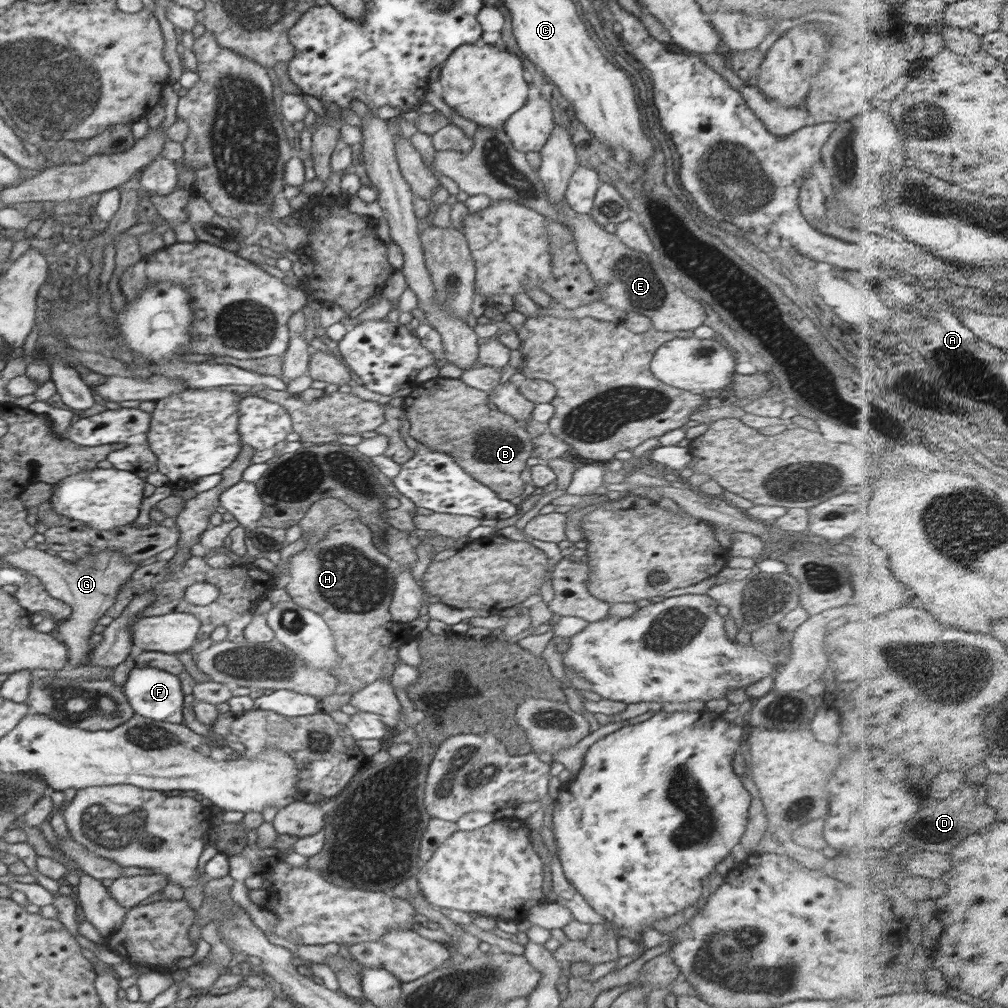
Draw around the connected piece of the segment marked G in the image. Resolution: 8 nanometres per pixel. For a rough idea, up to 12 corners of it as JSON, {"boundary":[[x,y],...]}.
{"boundary":[[24,547],[16,568],[70,605],[54,630],[58,682],[108,681],[88,640],[138,563],[114,550],[68,562]]}

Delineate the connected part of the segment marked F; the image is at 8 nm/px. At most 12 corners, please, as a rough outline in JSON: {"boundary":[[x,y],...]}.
{"boundary":[[135,664],[123,689],[136,716],[183,724],[178,675]]}

